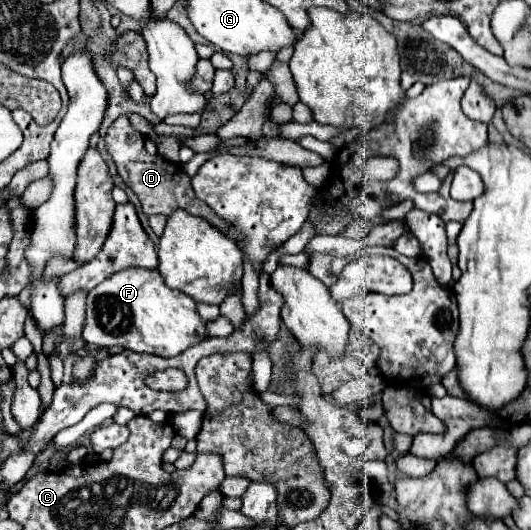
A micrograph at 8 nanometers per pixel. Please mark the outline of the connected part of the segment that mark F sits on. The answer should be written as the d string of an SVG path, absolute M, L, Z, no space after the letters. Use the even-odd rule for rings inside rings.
M125 269L99 283L87 295L87 321L83 327L83 339L97 347L119 345L135 353L153 353L159 357L175 357L185 349L205 341L207 321L197 313L197 303L169 289L159 271L149 269Z

